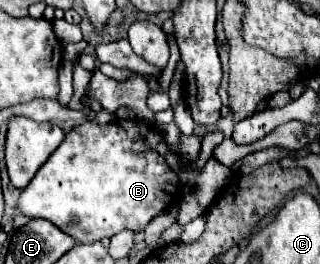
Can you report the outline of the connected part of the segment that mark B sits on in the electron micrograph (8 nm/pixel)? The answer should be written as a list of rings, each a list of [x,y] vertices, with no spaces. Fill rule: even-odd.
[[[115,120],[115,122],[109,122],[109,124],[97,124],[97,122],[83,122],[79,126],[75,126],[69,134],[65,134],[65,142],[49,156],[47,164],[43,164],[43,168],[39,168],[39,172],[35,174],[35,178],[29,182],[29,186],[21,192],[19,196],[19,202],[17,202],[17,208],[29,216],[29,218],[47,218],[49,222],[53,222],[57,228],[61,228],[65,234],[69,234],[71,238],[75,238],[77,242],[81,244],[93,244],[97,240],[105,240],[105,238],[111,238],[123,230],[131,230],[131,232],[137,232],[137,230],[143,230],[155,216],[159,216],[163,210],[167,210],[169,206],[175,206],[179,200],[181,200],[181,174],[197,160],[199,156],[199,150],[201,150],[201,138],[199,136],[181,136],[181,142],[179,142],[179,148],[171,148],[165,140],[165,136],[159,132],[159,128],[155,124],[143,124],[143,120]]]

